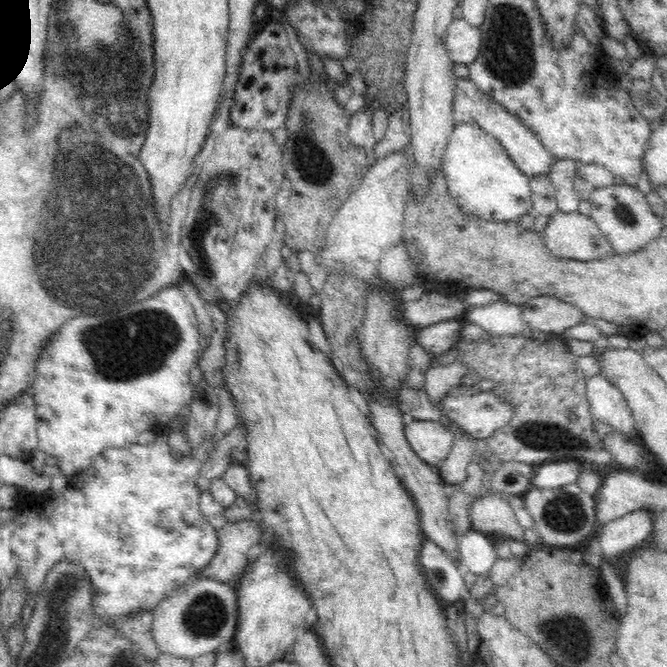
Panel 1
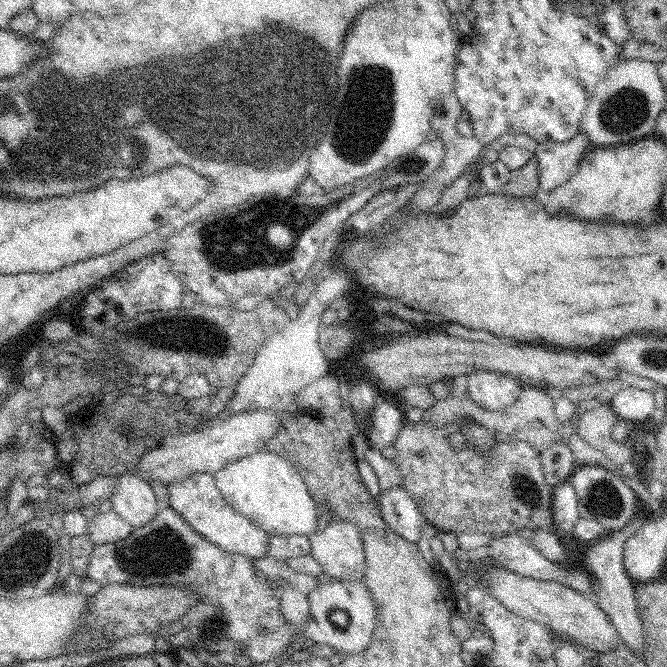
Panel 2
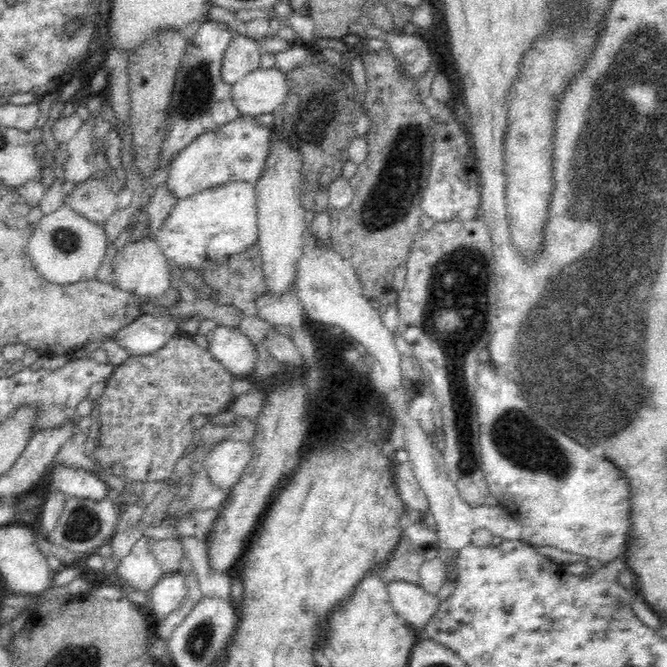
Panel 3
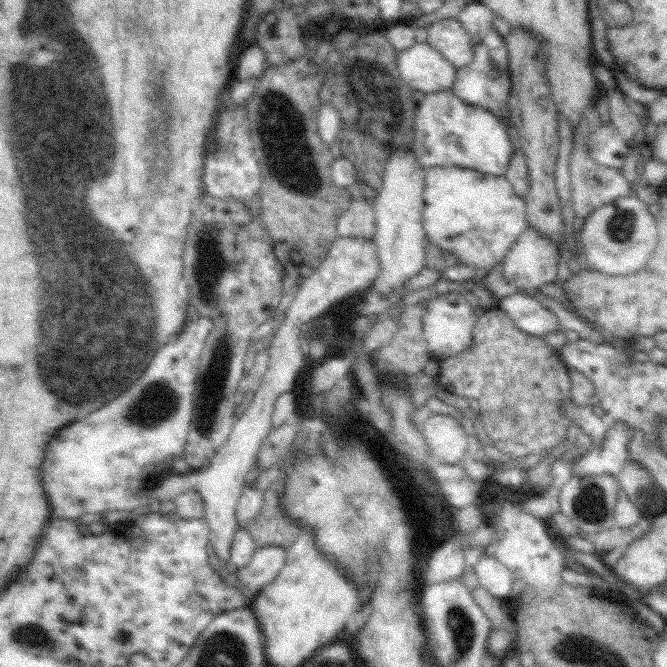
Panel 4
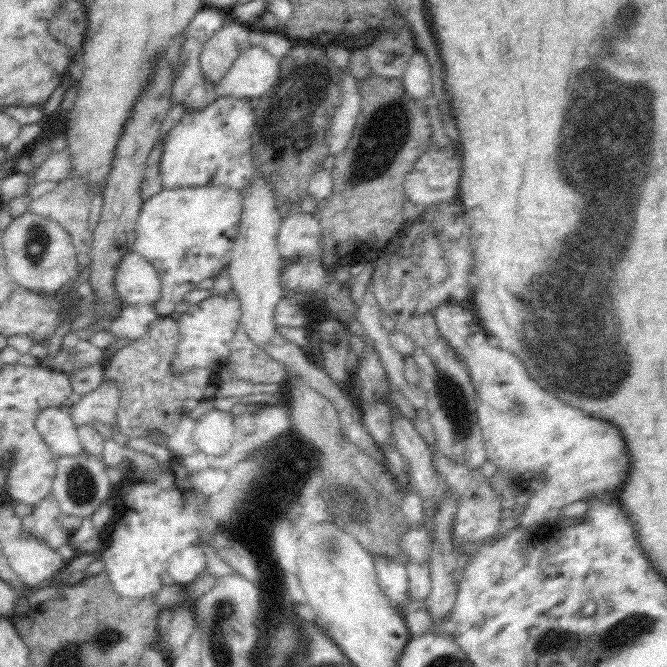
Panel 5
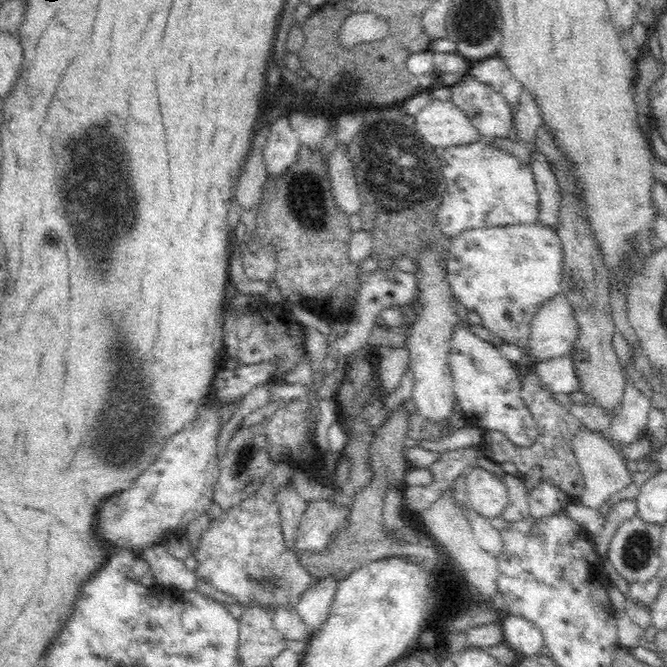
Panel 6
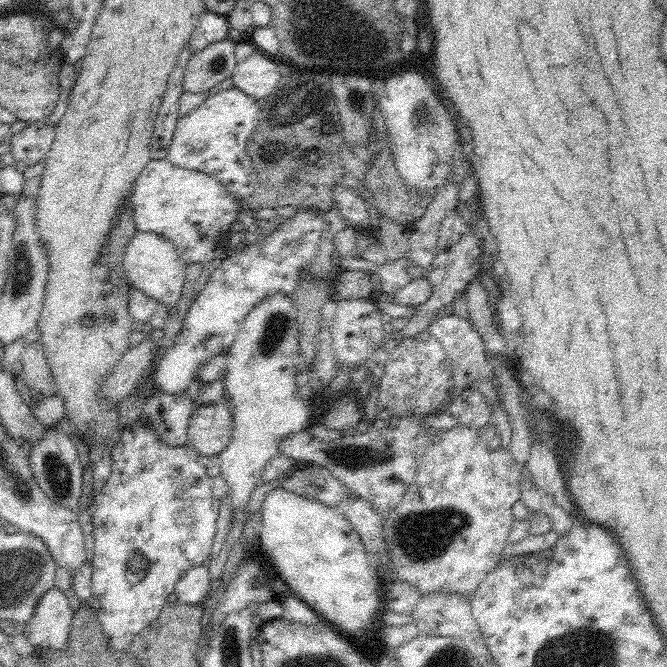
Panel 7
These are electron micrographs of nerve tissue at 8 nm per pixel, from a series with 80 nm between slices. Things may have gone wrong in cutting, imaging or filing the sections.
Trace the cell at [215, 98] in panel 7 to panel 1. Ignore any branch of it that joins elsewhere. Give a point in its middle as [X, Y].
[468, 104]

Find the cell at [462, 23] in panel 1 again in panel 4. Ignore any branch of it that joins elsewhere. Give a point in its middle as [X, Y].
[422, 68]

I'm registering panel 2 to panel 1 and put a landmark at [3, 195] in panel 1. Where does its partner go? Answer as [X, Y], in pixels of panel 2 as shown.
[186, 10]

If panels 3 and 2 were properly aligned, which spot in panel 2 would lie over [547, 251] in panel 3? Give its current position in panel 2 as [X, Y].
[178, 169]

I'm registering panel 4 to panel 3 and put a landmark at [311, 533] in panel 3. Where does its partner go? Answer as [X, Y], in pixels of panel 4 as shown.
[358, 507]

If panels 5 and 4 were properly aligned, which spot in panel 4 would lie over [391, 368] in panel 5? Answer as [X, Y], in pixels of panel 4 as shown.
[265, 362]

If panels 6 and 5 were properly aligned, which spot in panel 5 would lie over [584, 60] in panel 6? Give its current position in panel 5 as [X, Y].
[129, 17]

